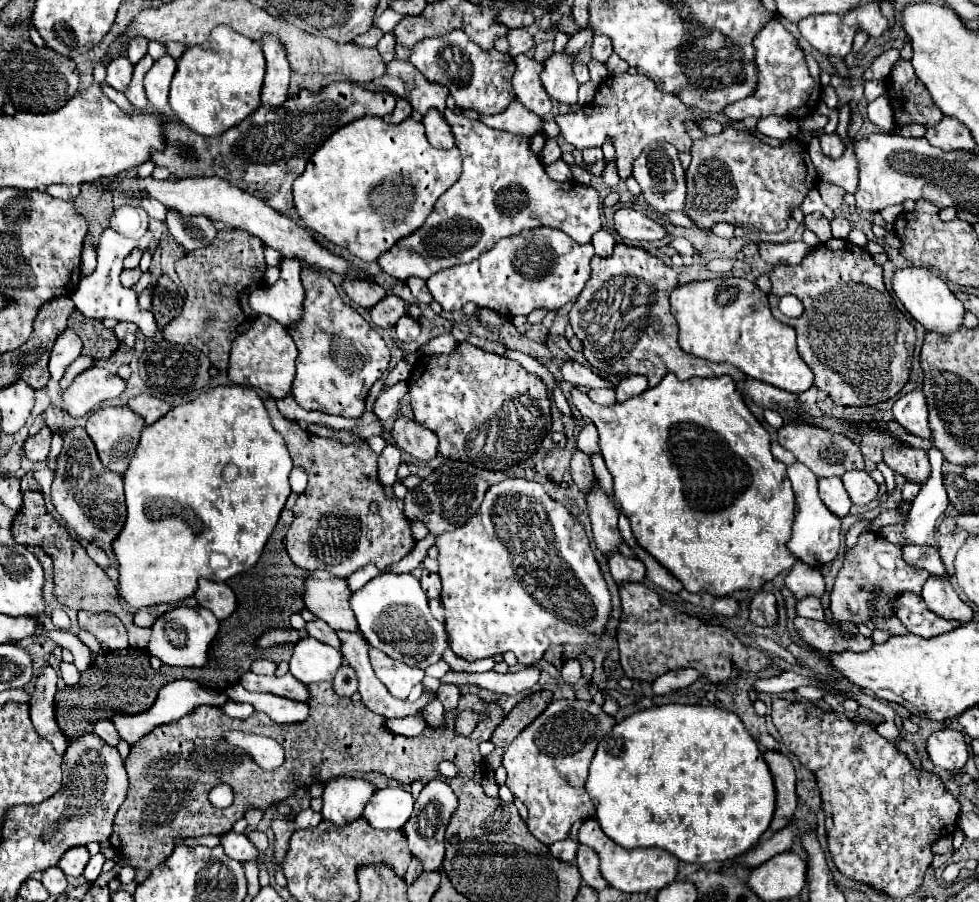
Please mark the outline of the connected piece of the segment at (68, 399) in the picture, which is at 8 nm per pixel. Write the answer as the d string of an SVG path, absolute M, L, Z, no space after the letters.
M93 366L79 374L71 386L61 392L63 410L73 418L81 418L93 412L101 402L117 398L125 386L127 384L117 374Z

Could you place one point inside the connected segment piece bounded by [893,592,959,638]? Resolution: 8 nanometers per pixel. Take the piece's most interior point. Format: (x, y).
(910, 609)

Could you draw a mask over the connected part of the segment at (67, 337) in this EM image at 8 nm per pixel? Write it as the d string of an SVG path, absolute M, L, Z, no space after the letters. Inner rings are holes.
M65 330L63 334L59 334L49 358L49 372L55 382L63 378L69 364L81 354L81 348L83 348L81 338L73 330Z

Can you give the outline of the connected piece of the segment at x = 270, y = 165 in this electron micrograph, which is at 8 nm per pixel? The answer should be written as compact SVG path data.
M333 82L321 92L309 92L301 90L297 96L291 96L281 108L269 108L269 106L259 106L253 116L247 116L237 128L231 128L229 132L223 132L217 138L207 138L207 136L197 136L197 132L185 128L175 116L165 114L163 120L163 136L165 136L165 150L153 152L151 160L155 166L165 166L175 178L197 178L197 176L219 176L227 180L229 184L235 184L237 188L255 194L259 200L265 200L273 210L277 212L287 212L293 208L293 196L291 196L291 184L293 180L305 170L305 164L309 156L343 124L349 124L361 116L385 116L395 110L395 96L389 92L369 92L363 90L357 84L351 82Z

